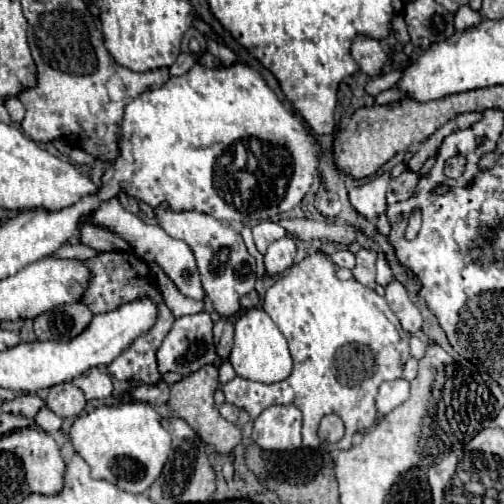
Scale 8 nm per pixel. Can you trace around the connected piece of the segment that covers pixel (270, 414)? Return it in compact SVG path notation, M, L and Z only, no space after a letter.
M293 405L269 407L253 427L253 441L265 451L293 451L301 447L301 411Z

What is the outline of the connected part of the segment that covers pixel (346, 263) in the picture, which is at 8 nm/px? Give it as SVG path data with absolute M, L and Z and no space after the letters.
M341 249L341 251L335 251L333 255L329 255L333 259L335 265L339 267L347 267L347 269L353 269L355 267L355 255L349 251L349 249Z

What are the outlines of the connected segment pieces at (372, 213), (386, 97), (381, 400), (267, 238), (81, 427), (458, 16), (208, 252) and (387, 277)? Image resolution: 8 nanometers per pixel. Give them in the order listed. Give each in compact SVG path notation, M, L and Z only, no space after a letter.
M381 173L373 179L369 179L365 185L361 187L353 187L349 191L349 199L351 205L355 207L355 211L359 215L363 215L365 219L377 219L381 213L385 213L387 209L387 201L385 201L385 193L389 187L389 173Z
M393 87L393 89L383 91L383 93L381 93L381 95L377 95L375 99L377 99L377 103L379 103L379 105L387 105L387 103L395 103L395 101L399 101L399 99L403 99L403 97L405 97L405 93L403 93L401 89Z
M395 379L395 381L385 381L379 387L377 395L377 409L381 415L387 415L401 403L409 399L409 381L405 379Z
M261 221L259 225L253 227L253 239L255 239L255 245L257 245L257 251L259 253L265 253L267 247L281 239L287 231L279 225L279 223L273 223L273 221Z
M139 401L101 405L77 417L71 425L69 441L77 455L89 463L93 479L105 479L129 493L145 493L161 475L171 451L171 435L161 425L161 417L149 403Z
M469 5L459 7L459 11L455 13L455 29L467 29L473 27L481 21L481 15L477 11L473 11Z
M161 203L153 209L155 219L165 229L167 235L185 241L197 259L199 275L203 281L203 289L207 297L211 299L215 311L229 319L241 311L241 297L251 293L255 289L255 259L247 253L247 247L237 231L233 231L229 225L217 221L211 215L199 213L199 211L173 211L167 203Z
M379 255L379 259L377 259L377 285L387 287L391 281L393 281L393 273L391 273L385 257Z

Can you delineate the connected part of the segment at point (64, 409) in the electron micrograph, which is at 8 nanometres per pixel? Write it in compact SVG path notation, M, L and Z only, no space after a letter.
M73 383L53 385L45 401L47 401L47 407L59 417L77 417L87 405L83 391Z

